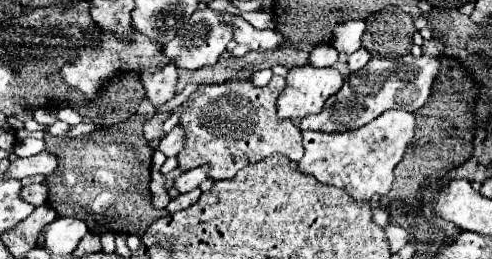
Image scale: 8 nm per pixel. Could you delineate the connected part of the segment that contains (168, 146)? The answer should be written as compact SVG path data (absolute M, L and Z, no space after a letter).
M181 125L181 129L179 129L179 127L177 127L177 129L171 129L171 131L161 139L159 149L161 149L167 157L177 155L179 149L185 145L185 137L187 137L187 129L185 129L183 125Z

